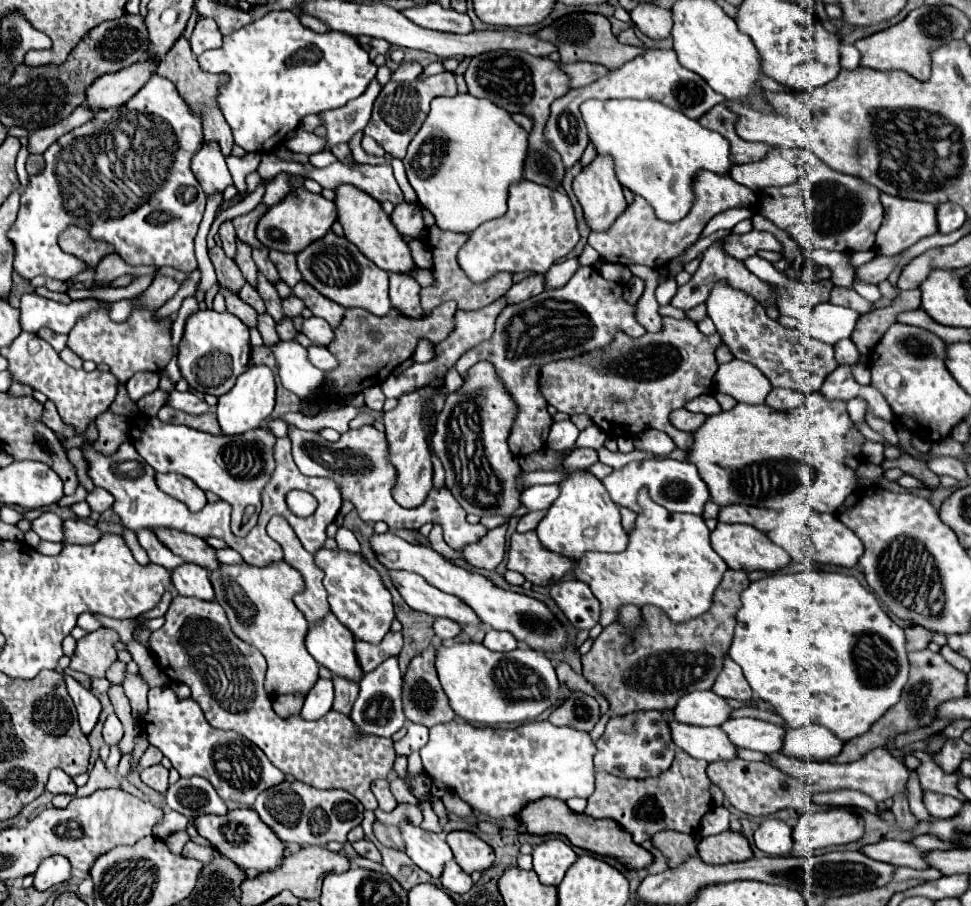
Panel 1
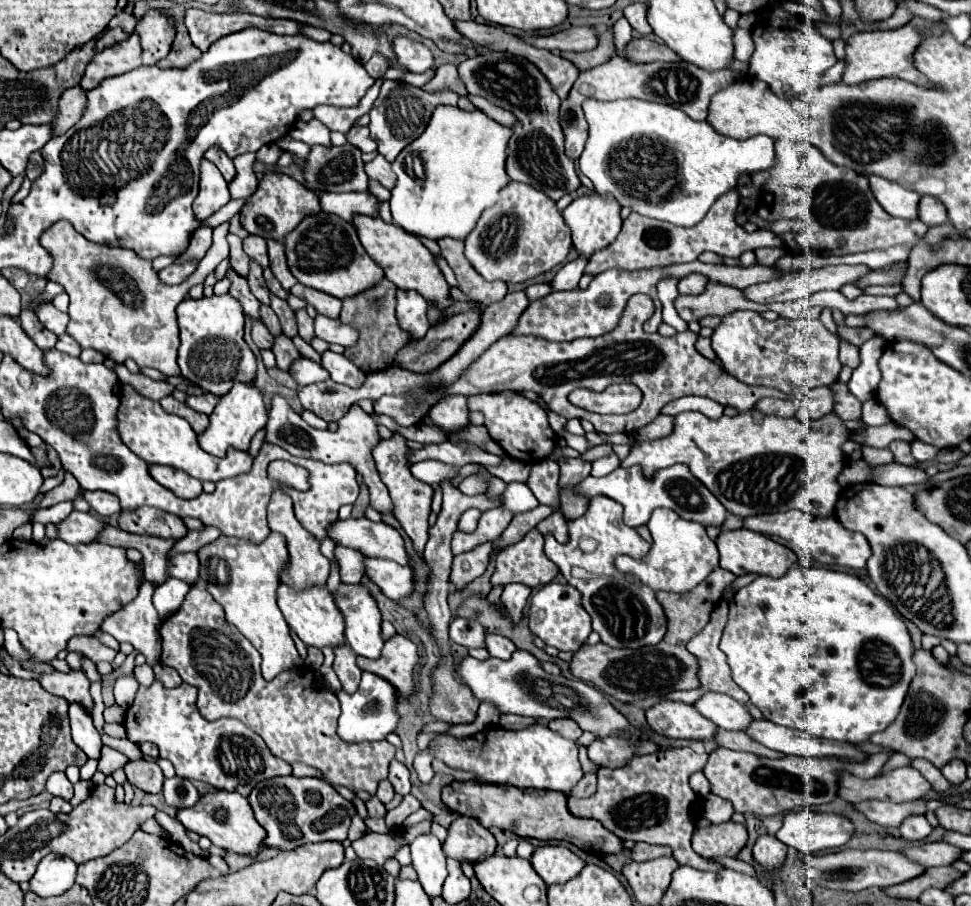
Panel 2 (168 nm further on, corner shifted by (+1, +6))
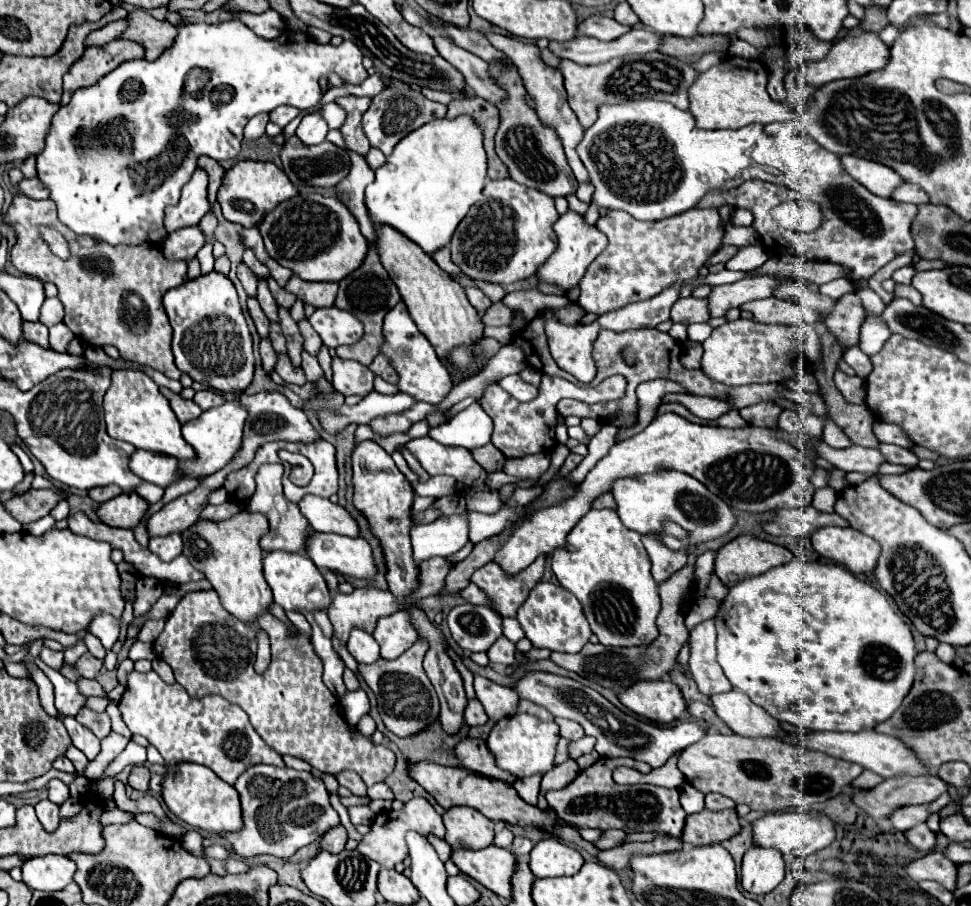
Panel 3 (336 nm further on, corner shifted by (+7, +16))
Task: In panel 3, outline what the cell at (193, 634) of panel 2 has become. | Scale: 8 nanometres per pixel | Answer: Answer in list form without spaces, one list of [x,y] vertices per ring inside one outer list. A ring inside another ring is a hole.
[[[216,590],[186,592],[170,612],[162,634],[156,638],[154,652],[172,666],[176,682],[182,684],[192,698],[218,694],[238,704],[250,716],[260,738],[278,754],[302,758],[316,770],[334,776],[352,770],[366,786],[382,782],[394,770],[394,752],[384,744],[374,744],[372,738],[350,728],[340,716],[336,696],[322,682],[322,662],[312,642],[302,632],[290,634],[274,616],[262,620],[270,620],[262,624],[272,638],[272,664],[264,674],[256,674],[252,666],[256,660],[254,628],[228,614]]]

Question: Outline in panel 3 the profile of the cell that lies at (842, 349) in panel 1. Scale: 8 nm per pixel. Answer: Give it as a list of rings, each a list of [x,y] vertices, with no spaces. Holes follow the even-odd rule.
[[[850,346],[850,348],[846,348],[842,360],[844,360],[846,364],[850,364],[850,366],[854,368],[856,376],[860,376],[860,378],[866,378],[868,372],[872,370],[870,358],[868,358],[868,356],[858,348],[858,346]]]

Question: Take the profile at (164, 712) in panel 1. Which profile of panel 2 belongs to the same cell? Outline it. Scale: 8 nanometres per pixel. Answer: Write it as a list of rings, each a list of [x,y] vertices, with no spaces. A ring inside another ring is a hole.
[[[154,680],[148,688],[140,686],[132,706],[126,712],[124,728],[128,732],[128,740],[134,744],[156,744],[160,758],[170,760],[180,778],[202,780],[218,790],[248,796],[260,780],[292,774],[292,766],[284,760],[278,760],[268,750],[264,740],[240,720],[220,718],[208,722],[202,718],[196,708],[196,688],[190,684],[170,690],[162,682]]]

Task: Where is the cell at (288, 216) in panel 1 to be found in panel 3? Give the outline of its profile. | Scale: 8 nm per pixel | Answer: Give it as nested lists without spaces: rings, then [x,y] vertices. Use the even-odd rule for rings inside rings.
[[[244,160],[226,172],[224,184],[218,192],[218,202],[222,206],[226,220],[236,222],[244,228],[252,228],[252,226],[258,228],[268,212],[272,212],[280,202],[290,200],[296,194],[298,194],[298,186],[294,186],[276,164]]]

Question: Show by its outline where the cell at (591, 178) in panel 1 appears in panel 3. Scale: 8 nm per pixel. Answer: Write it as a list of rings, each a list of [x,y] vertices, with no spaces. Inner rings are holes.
[[[568,210],[562,214],[556,224],[554,224],[556,236],[558,236],[558,248],[556,252],[538,268],[538,278],[540,282],[550,282],[558,284],[564,292],[568,292],[572,286],[578,286],[580,276],[584,276],[588,264],[606,248],[608,238],[596,228],[596,224],[588,224],[582,214]]]

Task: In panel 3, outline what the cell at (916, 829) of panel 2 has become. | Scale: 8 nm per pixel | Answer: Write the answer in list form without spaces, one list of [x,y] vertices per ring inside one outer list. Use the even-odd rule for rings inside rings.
[[[916,824],[914,828],[906,830],[904,836],[906,836],[906,840],[908,840],[914,848],[924,850],[924,852],[930,852],[932,846],[936,844],[936,836],[934,836],[934,832],[932,832],[926,824]]]

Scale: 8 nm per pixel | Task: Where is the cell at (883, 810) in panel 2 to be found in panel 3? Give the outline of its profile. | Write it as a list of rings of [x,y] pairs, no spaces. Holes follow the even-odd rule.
[[[944,792],[942,796],[938,796],[934,802],[930,804],[916,804],[916,806],[902,806],[892,810],[892,814],[888,816],[888,822],[892,824],[892,828],[904,832],[920,822],[924,822],[928,818],[928,814],[942,810],[946,804],[950,802],[950,794]]]

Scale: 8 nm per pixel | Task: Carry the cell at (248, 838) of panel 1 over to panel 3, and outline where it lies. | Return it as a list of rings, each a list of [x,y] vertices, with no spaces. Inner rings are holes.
[[[180,764],[180,766],[168,766],[168,774],[164,776],[164,788],[162,796],[170,812],[178,816],[184,824],[190,824],[194,828],[224,834],[224,832],[240,832],[244,828],[242,808],[240,808],[240,796],[234,786],[220,780],[210,768],[204,768],[202,764]]]

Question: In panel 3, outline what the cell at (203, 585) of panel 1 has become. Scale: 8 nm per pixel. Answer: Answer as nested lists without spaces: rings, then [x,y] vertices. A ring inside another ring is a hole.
[[[168,534],[162,538],[150,538],[148,548],[164,562],[174,560],[176,556],[182,554],[182,538],[180,534]]]

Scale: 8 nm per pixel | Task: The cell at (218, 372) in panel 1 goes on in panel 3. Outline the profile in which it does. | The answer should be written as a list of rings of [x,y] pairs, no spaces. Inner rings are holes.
[[[218,274],[186,280],[176,290],[164,294],[164,308],[174,328],[172,350],[176,366],[190,374],[192,380],[218,392],[242,392],[254,376],[252,336],[248,332],[234,284]]]

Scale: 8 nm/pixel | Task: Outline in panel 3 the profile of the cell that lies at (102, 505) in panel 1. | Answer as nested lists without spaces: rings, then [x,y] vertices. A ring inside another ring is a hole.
[[[98,486],[98,488],[88,490],[88,496],[98,504],[102,504],[102,502],[106,502],[106,500],[110,500],[110,498],[114,498],[118,494],[122,494],[122,490],[116,488],[116,486]]]

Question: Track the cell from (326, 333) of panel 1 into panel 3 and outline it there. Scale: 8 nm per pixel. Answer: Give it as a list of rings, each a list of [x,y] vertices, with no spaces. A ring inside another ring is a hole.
[[[336,306],[316,308],[316,312],[308,320],[328,348],[354,344],[362,336],[362,324],[352,314]]]

